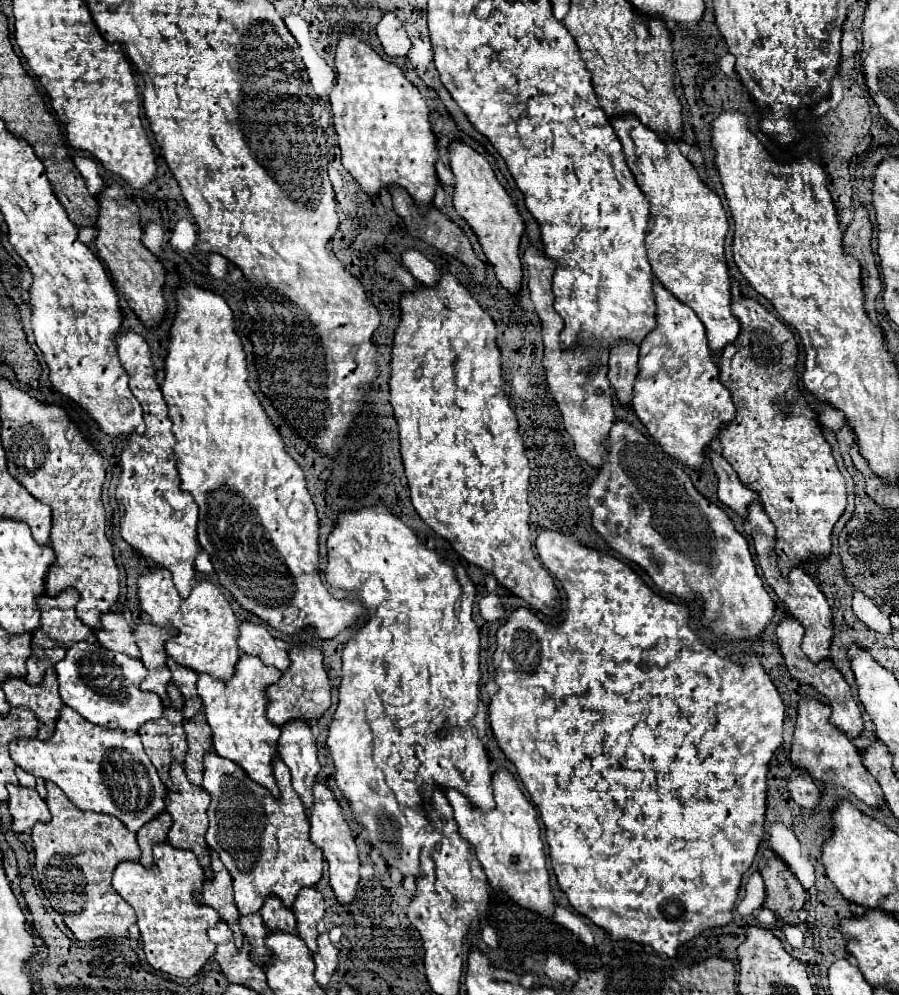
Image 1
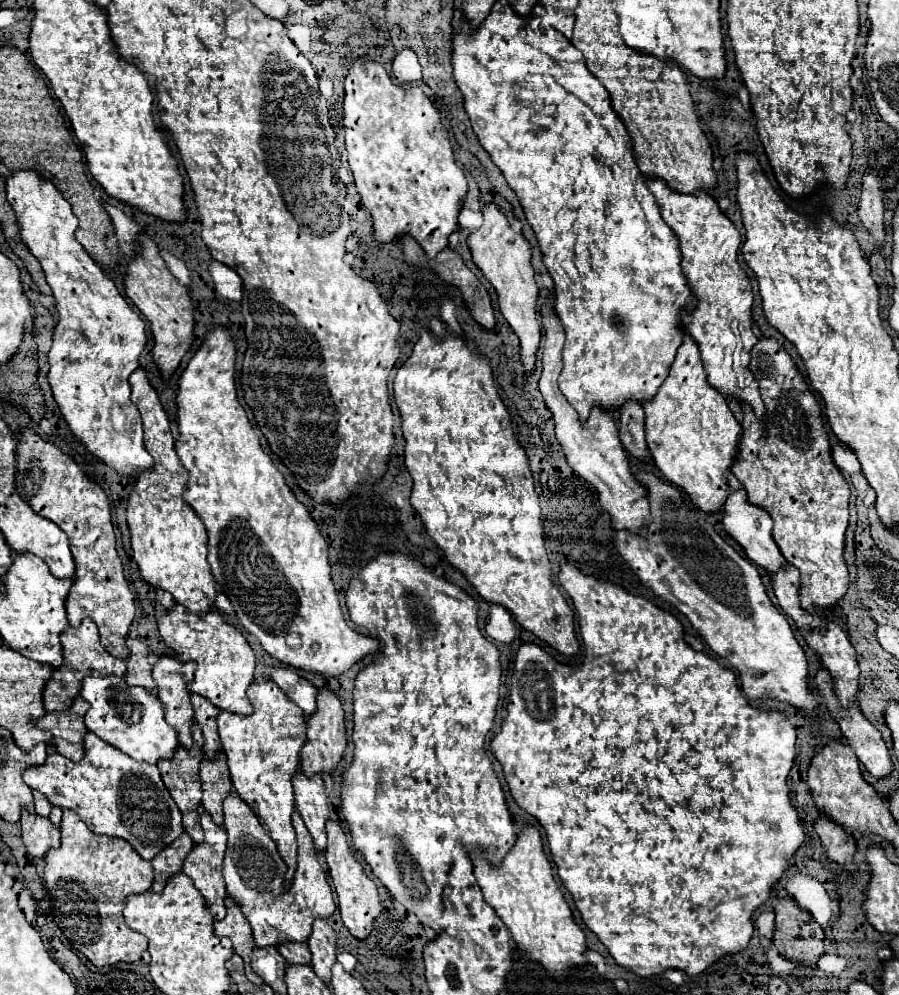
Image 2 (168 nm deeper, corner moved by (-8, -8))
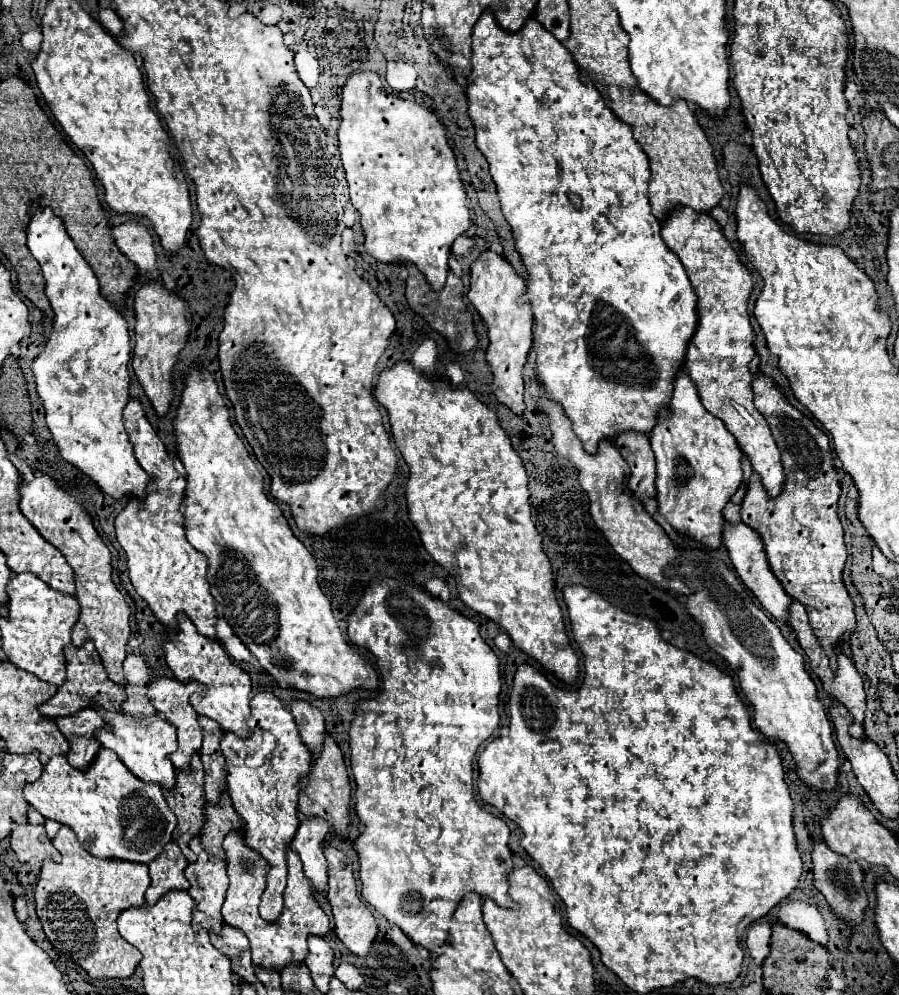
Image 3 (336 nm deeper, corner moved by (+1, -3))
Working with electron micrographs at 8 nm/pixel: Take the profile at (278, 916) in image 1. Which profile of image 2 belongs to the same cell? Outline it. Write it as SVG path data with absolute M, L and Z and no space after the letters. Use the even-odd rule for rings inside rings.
M282 941L278 945L278 951L292 965L294 963L310 963L310 951L304 941Z

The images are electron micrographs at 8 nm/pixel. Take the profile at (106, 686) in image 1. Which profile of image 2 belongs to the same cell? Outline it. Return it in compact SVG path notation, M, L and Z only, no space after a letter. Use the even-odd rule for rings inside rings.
M88 675L80 683L80 697L90 703L90 709L84 717L88 731L128 753L132 759L156 763L162 757L172 757L174 749L178 747L176 729L166 723L162 703L152 691L138 685L128 685L120 675Z

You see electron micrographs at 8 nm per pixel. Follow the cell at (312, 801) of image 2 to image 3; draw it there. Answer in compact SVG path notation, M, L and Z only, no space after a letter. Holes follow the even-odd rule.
M301 816L301 826L291 844L299 854L303 862L303 874L315 892L327 892L327 858L323 854L323 844L329 832L331 826L323 818L311 820Z

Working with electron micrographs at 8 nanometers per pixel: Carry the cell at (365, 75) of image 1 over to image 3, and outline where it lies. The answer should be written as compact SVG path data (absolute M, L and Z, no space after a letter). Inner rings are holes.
M375 72L353 74L343 88L339 152L349 182L351 202L361 212L361 228L365 234L367 254L383 264L415 264L431 288L439 292L447 280L451 244L457 236L469 230L471 216L455 154L451 146L447 146L445 128L437 116L417 102L401 100L395 94L385 92Z

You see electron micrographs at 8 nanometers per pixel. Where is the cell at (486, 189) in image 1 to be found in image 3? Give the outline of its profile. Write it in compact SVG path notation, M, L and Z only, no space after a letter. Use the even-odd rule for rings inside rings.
M491 250L481 252L481 256L471 264L471 288L467 292L469 302L479 312L481 320L487 324L487 354L485 360L493 372L493 394L497 402L505 404L517 416L523 414L523 366L531 348L533 318L527 306L519 306L517 298L525 290L525 280L513 270L513 266Z

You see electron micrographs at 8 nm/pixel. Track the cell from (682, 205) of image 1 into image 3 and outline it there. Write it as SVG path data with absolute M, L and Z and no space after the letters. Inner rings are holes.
M677 208L665 220L661 236L667 248L673 250L685 266L697 294L699 326L687 348L685 372L695 382L705 410L723 420L727 430L735 434L741 452L749 458L751 468L759 474L769 498L775 498L783 490L785 482L781 454L771 436L767 420L753 404L751 392L753 374L749 364L755 358L755 348L747 302L755 288L753 276L723 236L719 224L709 214L697 214L691 208Z

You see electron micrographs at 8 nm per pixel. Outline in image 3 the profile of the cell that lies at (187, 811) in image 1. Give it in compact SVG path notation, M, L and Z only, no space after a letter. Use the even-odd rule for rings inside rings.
M195 836L189 844L189 848L197 854L197 862L195 864L189 864L187 870L185 870L185 876L187 880L191 882L191 888L189 888L189 894L191 898L195 900L195 908L193 908L193 928L195 932L199 930L207 930L207 932L221 932L221 926L223 926L223 918L221 918L221 906L223 906L223 900L225 900L225 892L229 888L229 878L227 878L227 872L225 872L225 862L207 854L199 842L199 836Z

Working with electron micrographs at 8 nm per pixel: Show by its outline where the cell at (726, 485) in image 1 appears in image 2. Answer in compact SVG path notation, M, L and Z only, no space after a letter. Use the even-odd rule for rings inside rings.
M736 489L736 491L732 491L728 495L722 511L724 511L724 517L722 517L724 529L742 545L746 557L750 561L754 561L758 567L764 567L766 571L776 573L784 565L784 557L782 557L778 545L772 539L772 517L768 517L766 509L752 507L748 497L746 497L746 491L744 489Z

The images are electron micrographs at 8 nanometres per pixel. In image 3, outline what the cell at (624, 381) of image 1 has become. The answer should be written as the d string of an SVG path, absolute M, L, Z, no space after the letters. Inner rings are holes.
M623 432L613 444L629 464L629 488L635 500L645 502L655 496L655 456L649 446L649 438L639 432Z

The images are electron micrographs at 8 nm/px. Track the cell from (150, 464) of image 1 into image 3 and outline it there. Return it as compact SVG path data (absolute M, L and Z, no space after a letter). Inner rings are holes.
M129 400L123 412L125 430L135 448L135 458L149 474L147 496L143 500L131 498L131 502L119 512L115 520L117 540L127 556L129 578L135 592L153 610L153 616L169 628L177 626L177 614L185 612L195 624L197 632L205 638L215 638L217 610L215 600L207 584L207 558L199 554L185 538L185 518L181 514L181 502L185 492L185 478L175 470L163 442L145 418L143 406L137 400Z

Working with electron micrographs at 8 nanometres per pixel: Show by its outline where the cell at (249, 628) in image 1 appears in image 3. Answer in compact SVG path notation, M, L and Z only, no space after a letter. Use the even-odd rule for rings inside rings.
M303 700L291 702L291 714L295 718L295 724L299 726L299 734L303 744L317 756L323 750L325 742L325 720L323 714Z

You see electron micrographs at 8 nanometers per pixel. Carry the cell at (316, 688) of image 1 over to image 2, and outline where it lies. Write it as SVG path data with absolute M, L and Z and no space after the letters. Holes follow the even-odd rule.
M328 687L318 689L316 695L316 713L312 717L306 715L306 743L300 751L300 767L302 771L310 777L314 773L324 773L324 771L332 771L340 757L344 755L346 749L346 737L344 737L344 709L340 699L336 697L334 691L330 691Z

